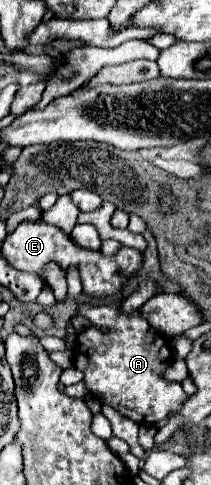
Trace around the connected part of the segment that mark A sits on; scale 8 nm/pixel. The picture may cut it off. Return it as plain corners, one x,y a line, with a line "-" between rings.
119,304
113,306
81,306
79,310
95,326
107,328
99,332
87,328
79,332
77,346
73,350
75,368
85,374
87,390
101,402
117,410
119,414
135,420
137,424
159,424
169,414
177,414
181,402
187,398
181,384
161,378
163,370
173,362
173,354
167,338
149,332
147,320
137,312
123,316

